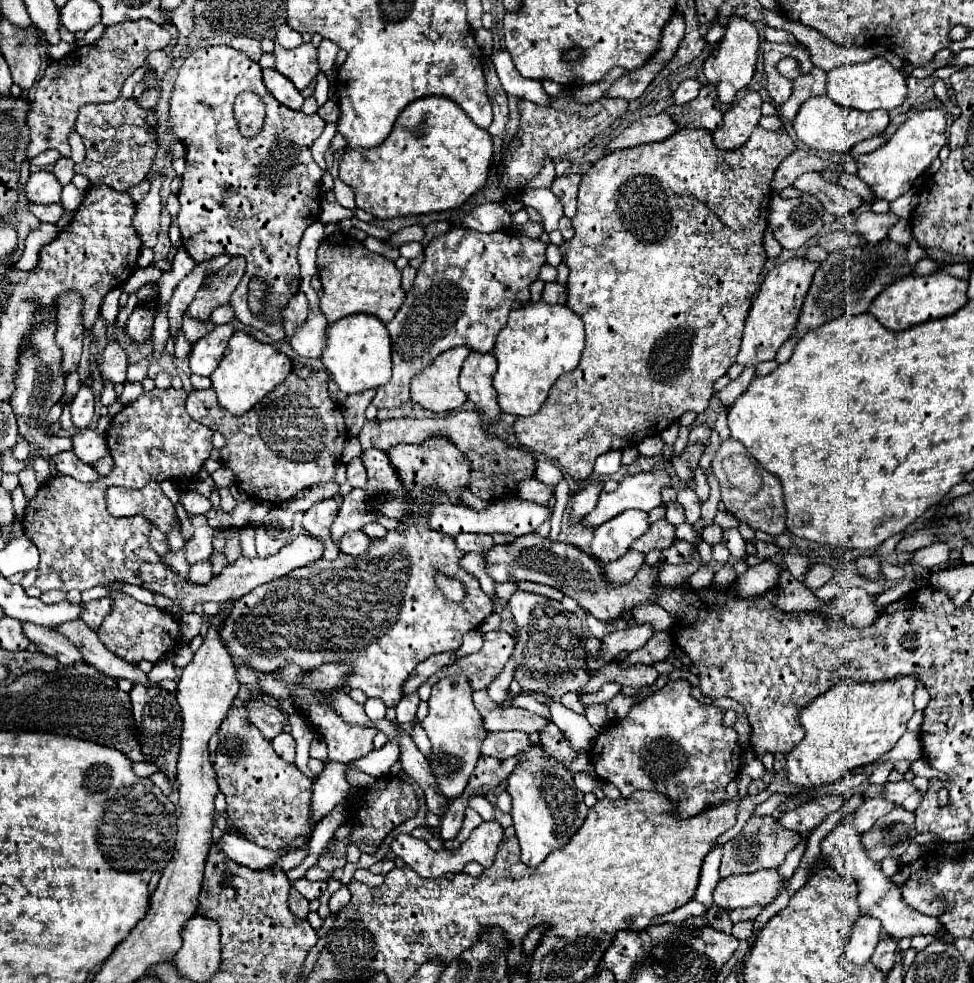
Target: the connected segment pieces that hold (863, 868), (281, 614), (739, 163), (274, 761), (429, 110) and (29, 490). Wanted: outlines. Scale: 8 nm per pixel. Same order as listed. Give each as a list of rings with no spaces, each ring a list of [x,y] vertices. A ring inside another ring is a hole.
[[[838,822],[834,826],[832,832],[826,834],[826,838],[822,840],[822,854],[826,858],[830,858],[830,866],[840,874],[840,876],[852,876],[859,888],[857,895],[858,906],[864,914],[874,916],[880,920],[882,924],[882,932],[892,936],[892,938],[904,938],[904,936],[920,936],[920,934],[936,934],[942,932],[942,924],[926,914],[918,914],[912,906],[906,906],[902,902],[902,894],[898,892],[898,888],[882,874],[880,864],[870,860],[866,856],[866,850],[860,844],[860,834],[844,822]]]
[[[418,506],[412,512],[412,522],[404,522],[400,530],[388,532],[384,538],[376,538],[362,556],[338,556],[334,562],[318,560],[238,598],[218,630],[224,646],[232,654],[232,662],[236,666],[246,664],[262,674],[274,674],[286,662],[294,662],[304,670],[314,670],[314,666],[326,662],[346,662],[346,666],[354,668],[354,674],[350,674],[350,690],[360,688],[368,698],[380,698],[386,706],[396,706],[402,698],[402,684],[418,662],[438,652],[458,650],[464,632],[476,630],[494,612],[494,604],[482,592],[480,584],[458,566],[462,552],[454,546],[452,536],[430,530],[426,520],[422,520],[426,518],[424,508]],[[436,570],[460,578],[466,590],[470,590],[468,596],[460,602],[446,600],[436,588]]]
[[[778,64],[778,70],[786,74],[794,82],[792,96],[788,102],[780,106],[780,118],[784,118],[784,126],[776,132],[768,132],[764,128],[754,128],[750,140],[740,146],[738,150],[720,150],[712,144],[712,136],[708,130],[690,130],[682,128],[672,134],[672,138],[662,140],[662,142],[650,142],[634,148],[624,148],[610,152],[608,156],[602,156],[596,164],[590,166],[590,170],[582,176],[582,184],[578,190],[578,212],[572,218],[574,226],[574,236],[568,240],[566,248],[566,266],[570,268],[566,292],[568,300],[566,304],[582,316],[584,326],[586,326],[586,348],[582,352],[580,364],[572,370],[566,372],[554,382],[550,388],[548,400],[542,404],[542,408],[534,416],[526,418],[516,418],[514,422],[514,434],[520,440],[522,446],[526,446],[530,452],[536,456],[544,456],[550,460],[556,460],[566,474],[570,474],[574,480],[586,480],[592,474],[594,460],[610,450],[624,450],[630,446],[640,444],[640,440],[648,436],[656,436],[662,430],[666,430],[670,424],[676,422],[678,416],[684,412],[704,412],[708,408],[708,400],[714,390],[714,382],[728,372],[728,368],[736,362],[736,354],[740,350],[740,340],[742,340],[742,330],[744,330],[744,320],[748,316],[752,296],[758,292],[758,276],[766,264],[766,252],[764,252],[764,228],[768,226],[768,208],[770,208],[770,198],[772,198],[772,188],[770,182],[774,178],[776,168],[780,162],[796,150],[794,140],[788,136],[786,126],[792,122],[792,118],[798,114],[800,106],[812,98],[812,96],[822,96],[826,94],[826,72],[818,66],[812,68],[812,72],[802,74],[798,66],[786,66]]]
[[[242,706],[230,708],[218,736],[220,744],[216,748],[214,770],[218,786],[226,796],[226,814],[238,832],[268,850],[280,850],[300,836],[310,836],[314,830],[314,820],[310,818],[312,780],[296,764],[286,762],[274,752],[270,740],[248,720]]]
[[[428,96],[408,104],[398,116],[390,136],[370,150],[346,150],[340,160],[340,180],[354,190],[356,206],[380,220],[408,214],[430,214],[462,206],[474,192],[486,186],[494,144],[486,130],[478,128],[466,112],[444,96]]]
[[[32,466],[24,468],[24,470],[18,474],[18,478],[20,478],[20,486],[22,486],[22,490],[24,490],[26,500],[32,500],[32,498],[36,496],[36,490],[42,486],[42,484],[36,480],[34,468],[32,468]]]

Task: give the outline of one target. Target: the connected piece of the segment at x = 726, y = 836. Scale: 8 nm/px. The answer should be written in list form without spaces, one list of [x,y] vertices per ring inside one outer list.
[[[766,788],[766,790],[762,790],[762,792],[756,794],[756,796],[750,796],[750,794],[748,794],[748,796],[740,798],[740,800],[738,800],[738,818],[736,818],[736,824],[727,832],[719,836],[713,847],[723,846],[732,837],[736,837],[746,824],[746,820],[752,816],[754,806],[758,806],[758,804],[764,802],[764,800],[768,800],[770,796],[772,796],[772,790]]]

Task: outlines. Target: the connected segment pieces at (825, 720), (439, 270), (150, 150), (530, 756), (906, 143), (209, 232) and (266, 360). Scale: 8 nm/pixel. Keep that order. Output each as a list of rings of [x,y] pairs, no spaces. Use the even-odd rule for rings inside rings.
[[[902,676],[902,678],[874,682],[874,684],[842,680],[826,694],[818,696],[812,704],[802,708],[798,714],[798,722],[804,728],[804,740],[798,746],[794,746],[790,754],[786,754],[786,774],[796,776],[794,778],[796,788],[802,790],[802,788],[820,786],[826,782],[836,782],[846,772],[872,766],[876,760],[888,754],[894,748],[894,744],[900,740],[900,736],[906,732],[906,722],[914,714],[914,704],[912,704],[914,688],[916,688],[914,676]]]
[[[450,226],[450,230],[442,236],[436,236],[428,242],[424,250],[424,262],[418,268],[416,282],[412,290],[406,294],[404,304],[396,312],[396,316],[386,324],[390,338],[392,338],[392,378],[382,390],[376,390],[372,404],[376,408],[398,408],[408,402],[408,384],[410,380],[420,374],[432,360],[450,350],[454,346],[468,346],[472,352],[486,354],[492,350],[498,332],[506,326],[508,312],[514,300],[528,302],[530,290],[528,286],[538,278],[540,266],[546,262],[546,244],[540,238],[516,236],[508,230],[496,230],[492,234],[484,234],[472,228]]]
[[[120,96],[112,104],[86,104],[86,106],[82,106],[82,110],[78,112],[76,130],[84,140],[86,158],[82,164],[76,164],[76,168],[74,168],[76,174],[86,176],[94,184],[108,184],[114,190],[128,190],[134,184],[142,182],[142,178],[146,178],[146,174],[156,158],[156,152],[158,152],[158,128],[146,126],[146,114],[148,114],[148,110],[138,106],[136,98],[124,98],[124,96]]]
[[[540,742],[536,746],[530,746],[530,750],[522,750],[522,754],[516,754],[516,758],[518,766],[514,766],[514,774],[510,774],[510,778],[506,780],[506,790],[512,796],[510,814],[514,818],[514,828],[522,850],[522,862],[526,866],[538,866],[552,850],[562,848],[574,836],[574,832],[578,832],[578,828],[586,820],[588,806],[584,804],[584,794],[574,786],[574,778],[568,768],[562,766],[562,762],[558,762],[556,758],[548,756]]]
[[[938,108],[918,112],[912,118],[908,118],[884,146],[876,148],[874,152],[858,156],[856,160],[858,178],[870,186],[876,200],[880,198],[880,200],[894,202],[898,196],[910,190],[914,180],[932,164],[934,158],[938,158],[940,148],[946,144],[948,144],[948,136],[946,136],[944,112],[940,112]]]
[[[208,46],[192,52],[184,60],[170,98],[168,122],[174,128],[174,134],[180,138],[180,142],[186,146],[186,172],[182,176],[182,188],[178,192],[178,200],[180,200],[178,224],[180,224],[184,248],[196,262],[204,262],[218,254],[246,258],[246,272],[242,276],[242,282],[236,286],[234,294],[230,296],[234,314],[242,324],[262,330],[272,340],[282,342],[284,340],[284,330],[280,324],[280,318],[284,314],[282,308],[300,290],[300,266],[296,258],[298,244],[304,230],[310,224],[318,222],[320,218],[320,178],[324,170],[314,162],[310,146],[322,134],[326,122],[318,114],[308,116],[300,110],[290,110],[282,106],[266,90],[262,82],[262,68],[258,66],[258,62],[250,62],[246,54],[234,50],[232,46]],[[244,90],[256,92],[266,104],[264,126],[254,138],[244,138],[234,118],[234,100]],[[254,276],[270,284],[266,316],[254,316],[248,310],[248,302],[246,302],[248,282]]]
[[[234,332],[210,380],[212,380],[212,388],[218,394],[218,404],[226,408],[230,414],[240,416],[248,412],[256,402],[260,402],[270,390],[282,384],[290,372],[292,372],[292,362],[278,348],[264,344],[246,332]]]

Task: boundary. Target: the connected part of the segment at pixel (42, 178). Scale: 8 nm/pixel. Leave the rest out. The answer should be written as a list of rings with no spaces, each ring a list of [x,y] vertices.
[[[38,170],[30,174],[26,184],[26,198],[34,204],[58,204],[62,184],[48,170]]]

